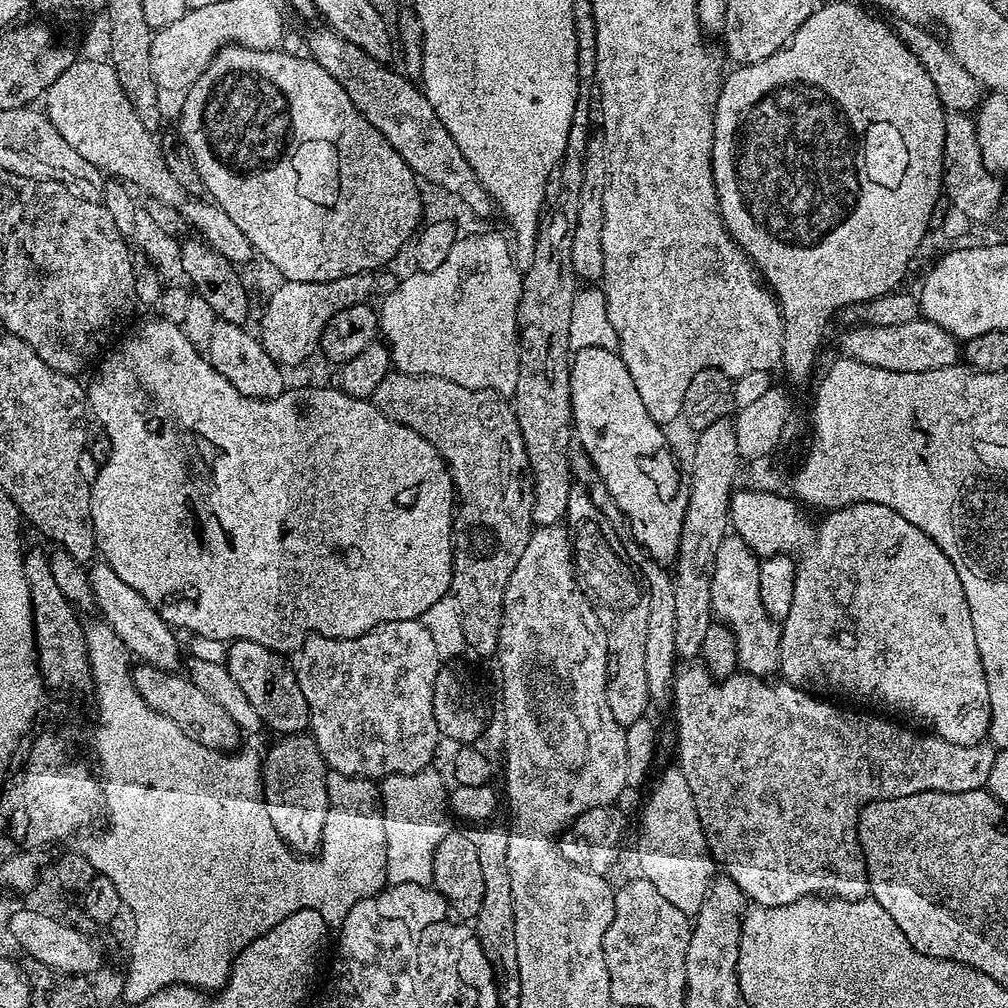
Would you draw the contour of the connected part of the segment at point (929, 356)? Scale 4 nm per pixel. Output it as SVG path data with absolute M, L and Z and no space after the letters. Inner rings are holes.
M917 318L902 326L863 326L847 327L840 336L839 355L846 360L862 362L882 370L895 372L925 372L942 370L956 364L961 359L962 348L955 336L934 322Z

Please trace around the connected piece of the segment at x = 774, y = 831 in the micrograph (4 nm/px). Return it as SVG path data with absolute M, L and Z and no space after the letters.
M684 666L675 673L672 682L672 703L670 712L676 715L676 756L680 759L678 771L686 778L690 794L694 796L694 810L698 810L698 822L708 843L708 852L713 861L722 867L723 875L738 886L738 890L753 905L762 908L777 908L798 898L822 896L837 900L863 900L869 895L868 871L864 865L864 855L858 850L856 822L861 808L873 804L875 800L906 798L919 792L965 792L984 788L990 778L990 766L994 766L997 749L987 742L962 746L951 744L941 736L923 734L919 736L911 727L893 722L880 714L869 714L864 710L853 710L824 698L817 698L793 684L779 682L768 684L767 679L747 674L733 674L724 680L715 680L703 666Z

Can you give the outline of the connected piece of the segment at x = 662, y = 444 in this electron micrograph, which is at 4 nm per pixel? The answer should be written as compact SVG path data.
M577 348L570 360L570 398L572 399L572 426L575 439L584 447L583 455L593 466L599 483L608 491L615 511L628 519L632 536L649 552L657 565L675 561L678 542L682 534L682 518L686 518L688 489L686 480L680 477L680 468L668 449L665 429L646 410L638 395L638 386L626 370L619 351L611 348Z

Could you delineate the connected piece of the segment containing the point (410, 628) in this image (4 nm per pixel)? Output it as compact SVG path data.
M420 620L386 622L370 629L369 632L358 638L326 638L315 634L307 636L295 653L294 667L298 678L298 686L302 686L302 695L306 698L306 706L310 710L308 722L311 738L320 752L320 757L324 759L325 765L329 769L337 771L338 774L379 782L385 776L414 774L418 770L431 765L434 758L434 748L441 737L438 722L434 722L434 678L438 678L442 661L437 648L434 647L434 638L430 638L430 630L426 630L423 622Z

